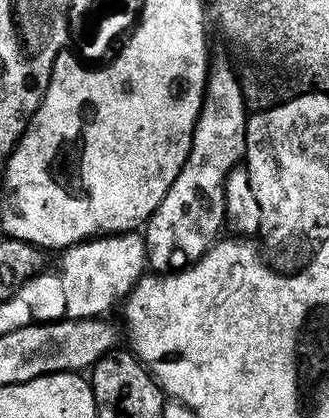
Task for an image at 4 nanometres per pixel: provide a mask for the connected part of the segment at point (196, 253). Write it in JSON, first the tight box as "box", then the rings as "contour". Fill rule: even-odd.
{"box":[144,58,247,273],"contour":[[[215,58],[210,64],[210,75],[206,78],[206,99],[202,102],[202,112],[194,130],[194,140],[190,146],[188,161],[180,177],[176,177],[168,197],[164,197],[160,209],[156,209],[156,213],[144,228],[146,261],[151,272],[177,273],[183,271],[184,268],[203,259],[210,248],[219,242],[226,221],[226,202],[224,201],[226,178],[228,173],[232,173],[234,167],[243,162],[247,122],[246,98],[242,92],[242,80],[238,78],[235,64],[225,63],[224,60]]]}

